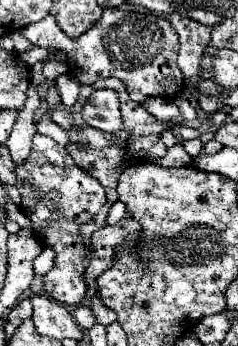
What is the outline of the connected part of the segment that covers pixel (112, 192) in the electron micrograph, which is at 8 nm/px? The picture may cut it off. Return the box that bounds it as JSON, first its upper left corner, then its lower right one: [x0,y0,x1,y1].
[47,78,167,246]

